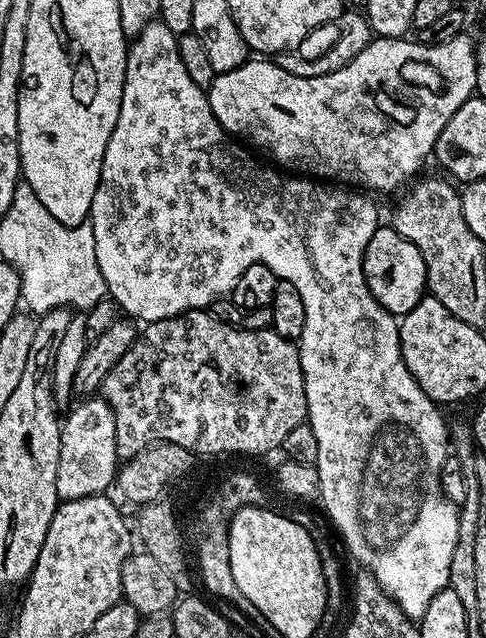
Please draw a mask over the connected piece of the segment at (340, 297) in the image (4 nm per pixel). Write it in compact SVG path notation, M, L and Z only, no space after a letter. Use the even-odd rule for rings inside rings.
M151 21L148 27L144 27L144 31L140 31L137 37L129 42L126 51L126 78L120 115L104 151L100 183L96 187L88 218L92 235L96 239L96 263L100 263L100 275L104 275L106 292L127 318L149 323L175 317L193 309L209 310L215 301L233 294L240 275L244 275L244 271L248 271L248 267L253 265L268 266L278 276L279 281L290 281L292 287L300 291L300 299L304 299L306 318L297 346L304 375L306 415L312 432L316 435L319 451L316 466L320 477L320 505L326 508L326 513L330 516L331 523L338 528L347 551L362 564L361 568L377 579L381 589L406 612L407 618L420 619L432 598L449 586L449 567L456 551L460 509L447 499L442 490L442 468L448 456L448 421L442 418L442 413L438 410L441 408L422 390L420 383L416 383L404 363L398 334L399 318L389 313L374 298L364 279L364 251L372 235L380 227L378 209L365 197L365 192L335 187L305 175L287 175L277 168L274 170L261 165L253 155L255 156L245 144L239 143L224 127L220 127L216 115L212 115L207 90L196 87L196 83L192 83L192 78L188 76L188 71L184 71L175 33L168 31L162 21Z

